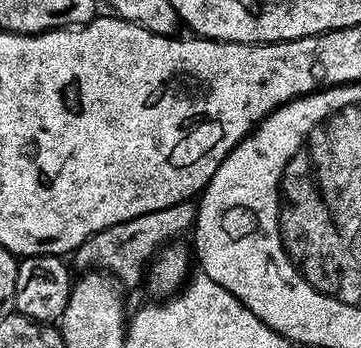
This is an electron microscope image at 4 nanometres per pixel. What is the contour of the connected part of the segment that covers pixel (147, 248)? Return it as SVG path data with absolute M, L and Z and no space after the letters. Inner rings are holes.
M182 200L178 204L168 206L164 210L152 210L152 214L140 214L136 218L128 218L128 222L116 222L116 226L108 226L108 230L100 230L92 234L80 247L72 253L72 264L78 270L97 270L105 272L107 276L114 277L123 289L134 288L138 283L143 283L148 272L148 265L155 259L159 252L171 242L179 239L181 232L189 233L198 218L198 209L190 200Z

